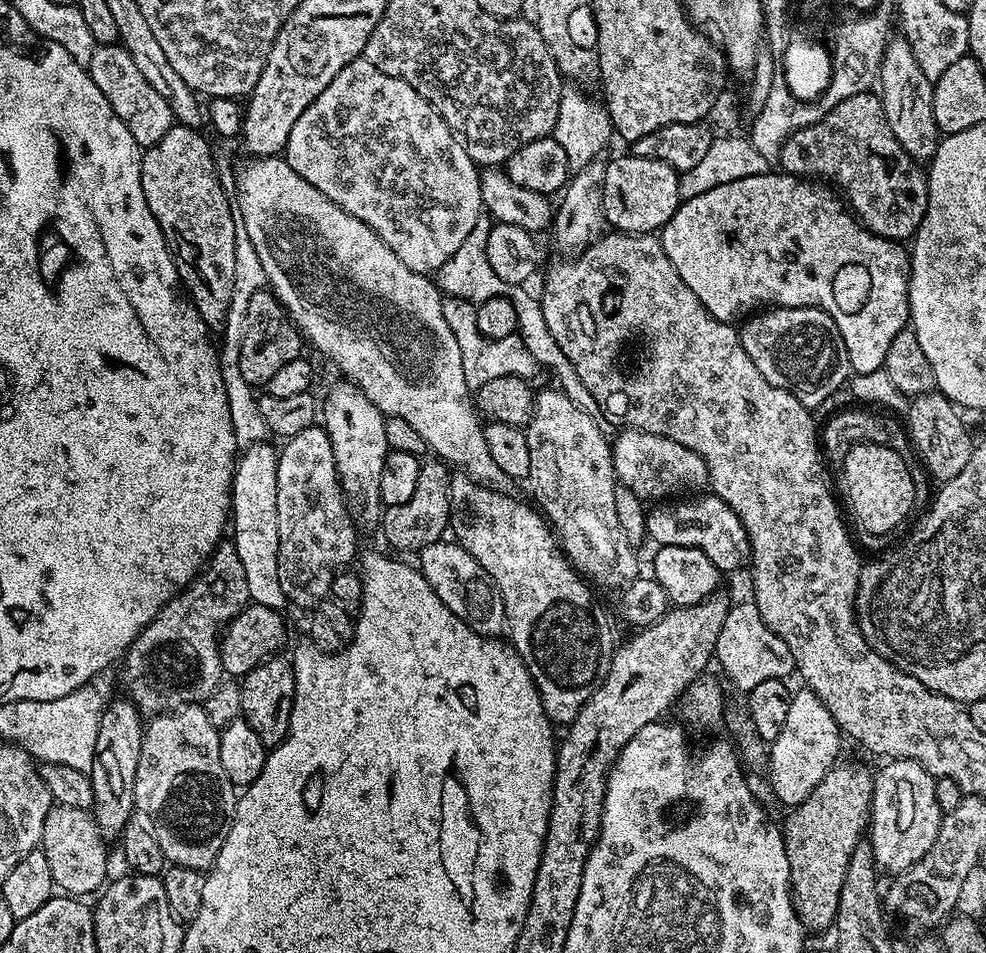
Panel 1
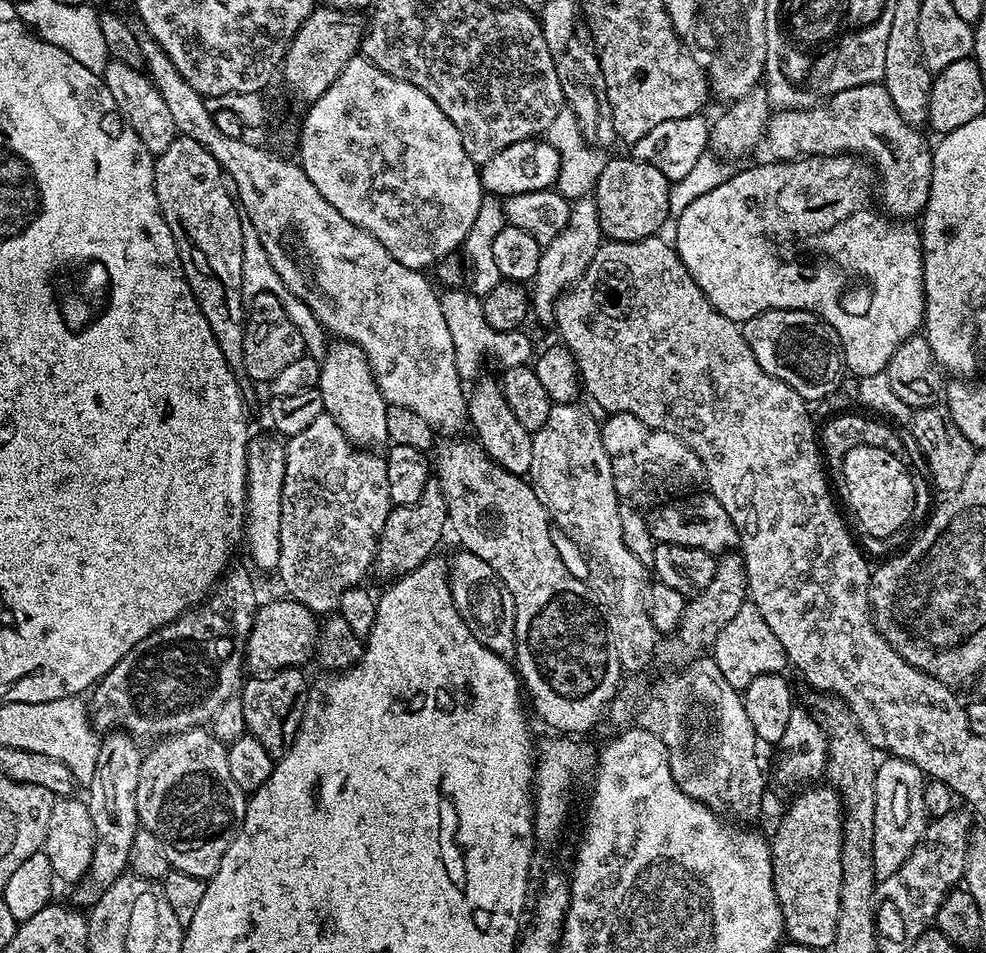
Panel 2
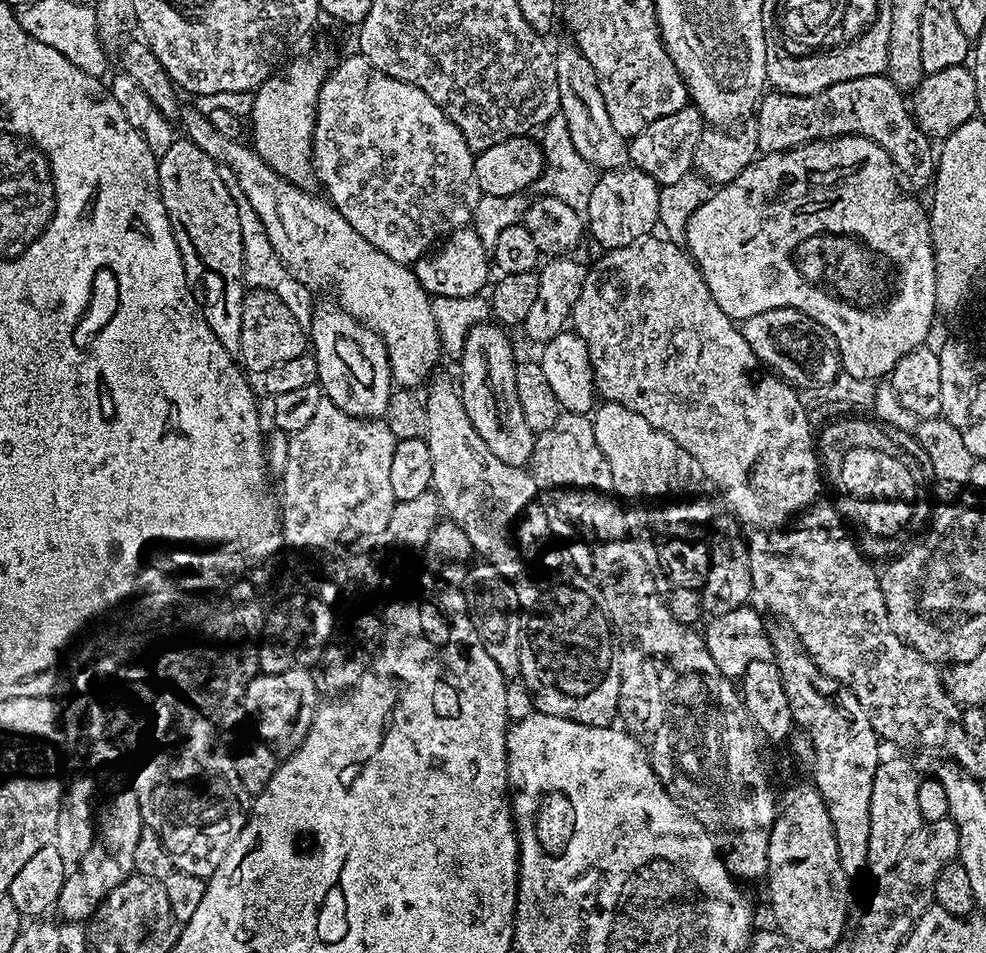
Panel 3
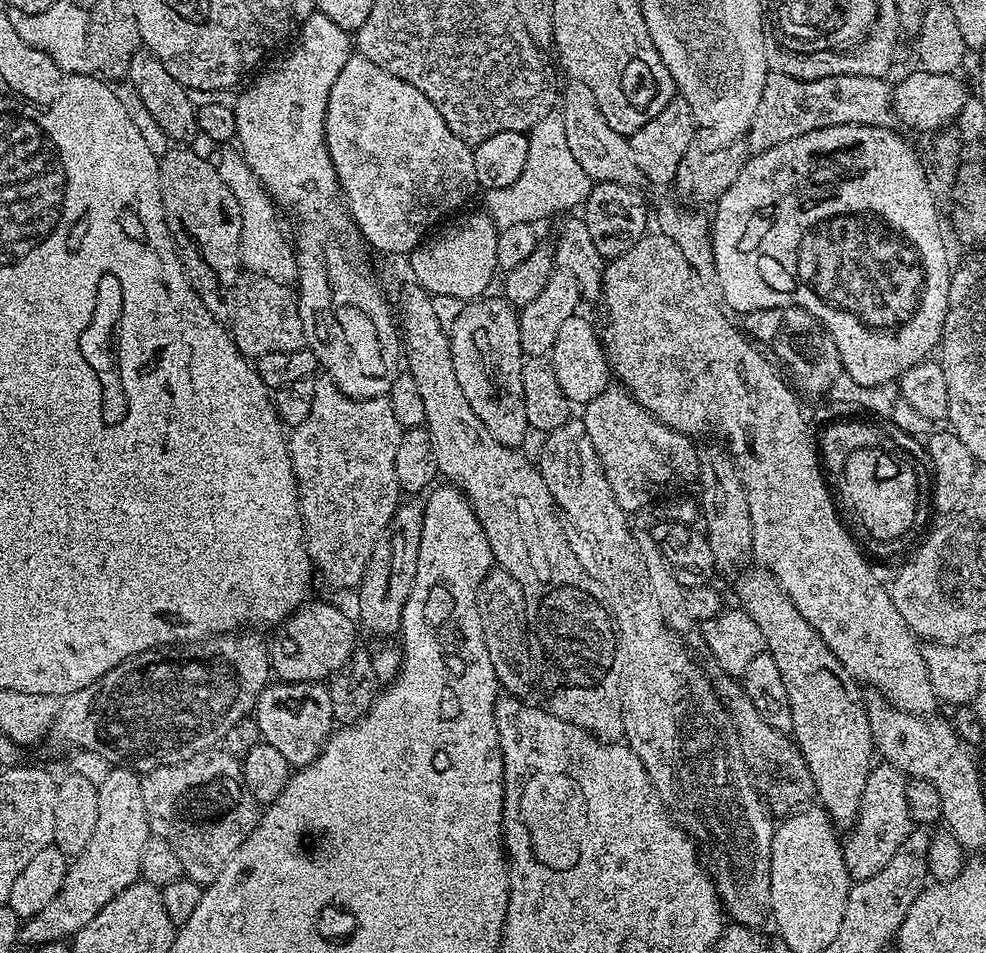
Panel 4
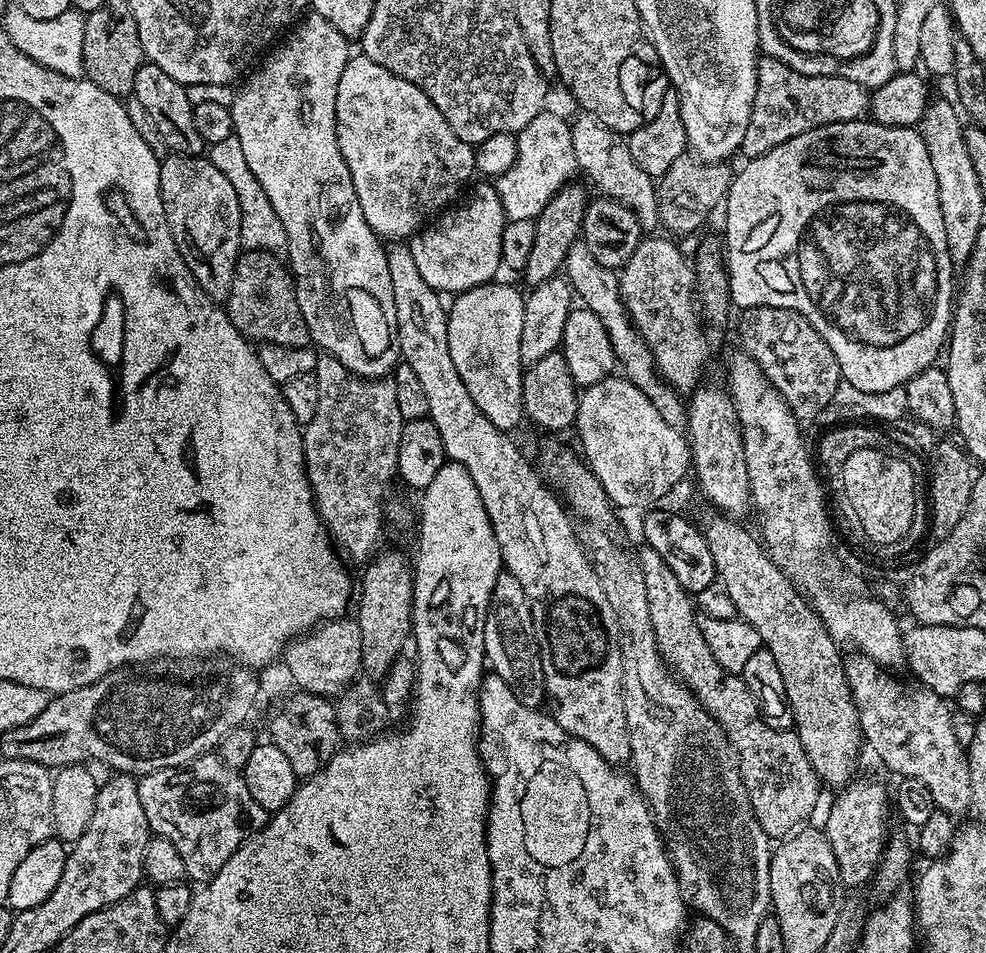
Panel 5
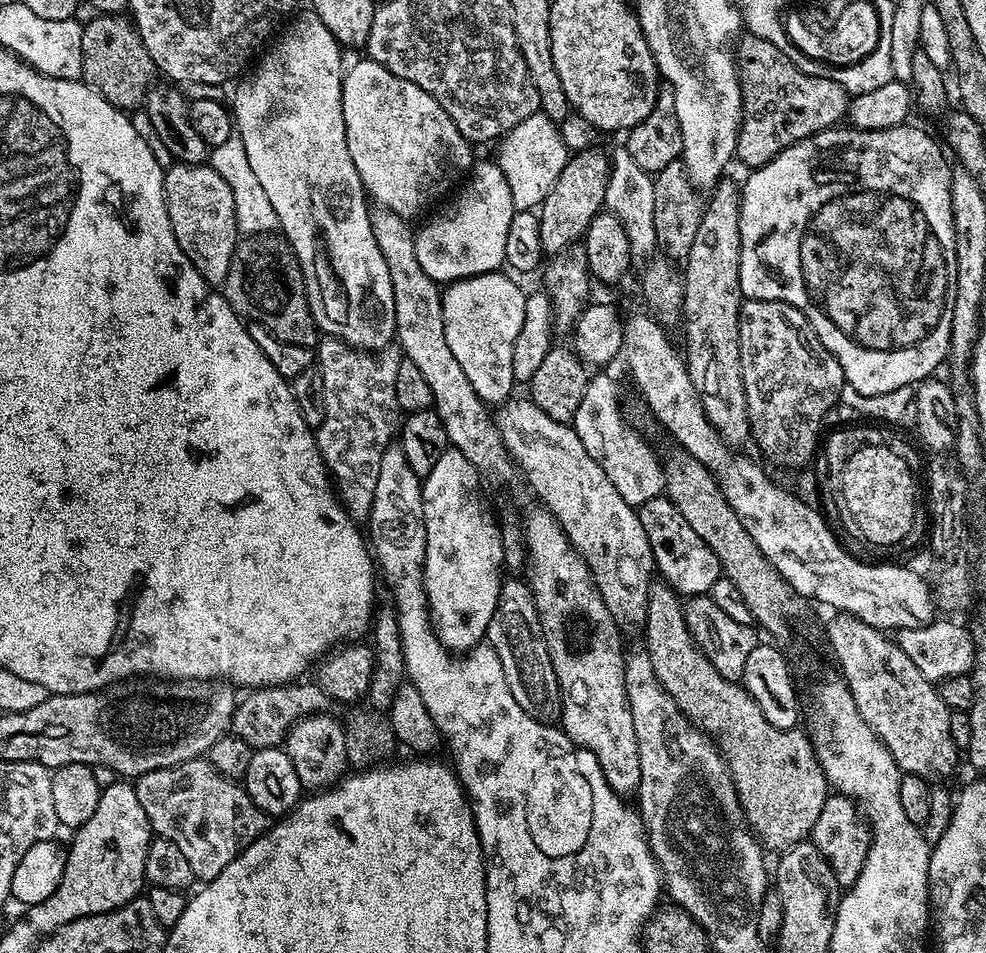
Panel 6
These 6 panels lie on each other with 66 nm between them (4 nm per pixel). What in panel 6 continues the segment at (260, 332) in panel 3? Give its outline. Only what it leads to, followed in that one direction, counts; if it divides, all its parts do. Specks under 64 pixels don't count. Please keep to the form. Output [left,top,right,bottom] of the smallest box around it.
[222,232,322,349]

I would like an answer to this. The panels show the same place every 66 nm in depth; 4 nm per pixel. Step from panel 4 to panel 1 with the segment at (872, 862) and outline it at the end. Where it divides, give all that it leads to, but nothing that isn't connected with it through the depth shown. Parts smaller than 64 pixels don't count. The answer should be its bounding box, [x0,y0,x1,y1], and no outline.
[870,760,942,874]

